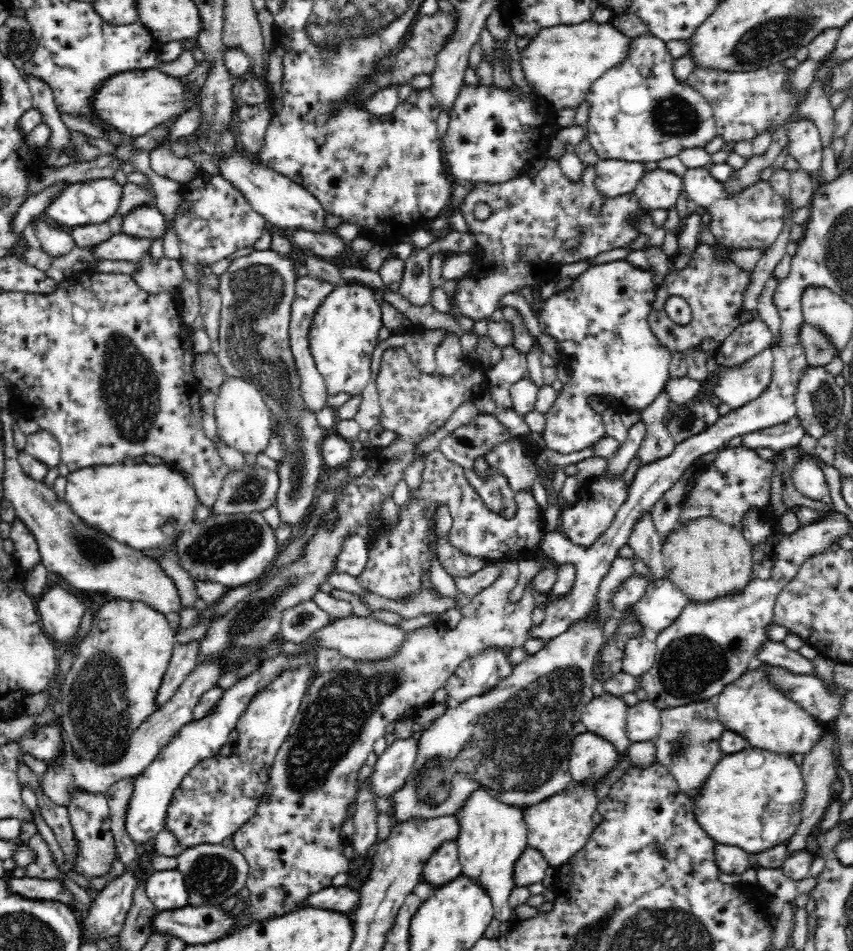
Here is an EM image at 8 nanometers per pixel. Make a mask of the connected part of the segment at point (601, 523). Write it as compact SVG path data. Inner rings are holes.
M601 476L598 480L589 482L581 489L579 500L561 512L559 530L575 545L588 548L610 526L618 510L627 500L629 487L630 485L626 484L624 478L607 480Z

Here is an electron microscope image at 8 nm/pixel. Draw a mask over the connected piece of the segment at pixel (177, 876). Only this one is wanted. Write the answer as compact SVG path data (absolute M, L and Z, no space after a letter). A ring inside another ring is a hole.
M178 868L152 872L145 882L147 897L158 911L174 911L189 904L185 876Z

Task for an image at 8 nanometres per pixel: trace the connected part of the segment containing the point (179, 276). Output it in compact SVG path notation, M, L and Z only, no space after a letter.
M148 255L137 262L139 271L133 274L133 279L150 294L162 291L177 293L184 282L184 270L180 259L160 257L153 262L152 256Z

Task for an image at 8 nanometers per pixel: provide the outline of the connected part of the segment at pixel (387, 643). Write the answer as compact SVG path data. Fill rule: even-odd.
M354 612L344 618L336 618L322 628L316 628L304 640L308 646L318 646L327 649L336 649L342 656L354 660L380 660L390 656L398 650L398 644L404 640L406 630L396 625L390 625L371 617L354 615Z

